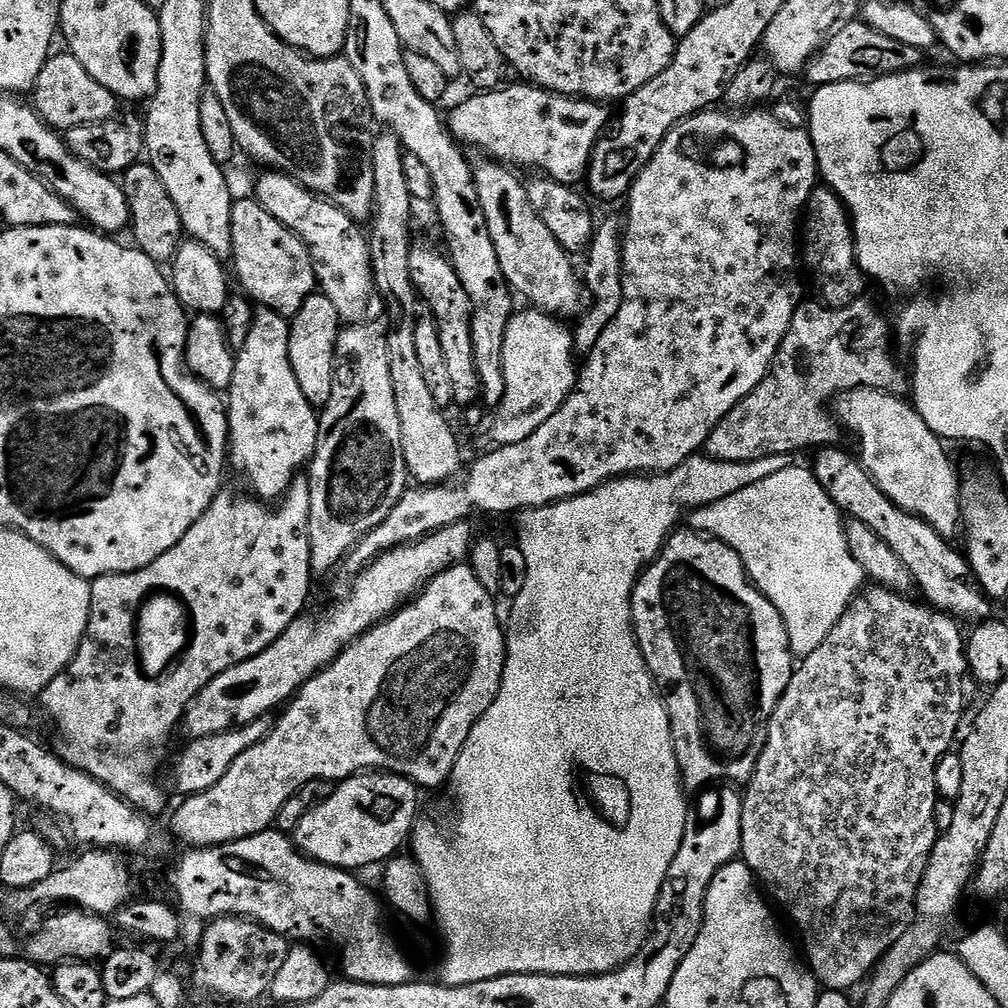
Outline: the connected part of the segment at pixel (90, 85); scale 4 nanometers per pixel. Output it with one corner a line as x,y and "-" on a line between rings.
58,52
49,55
47,62
42,66
42,74
38,74
36,86
30,93
31,103
40,117
61,134
66,134
70,129
83,124
97,124
113,119
117,115
117,96
106,90
102,82
94,82
94,78
86,74
82,62
78,62
78,58
74,58
71,52

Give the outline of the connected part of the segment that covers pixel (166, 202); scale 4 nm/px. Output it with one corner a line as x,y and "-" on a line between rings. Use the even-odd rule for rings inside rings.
147,162
131,164
122,174
122,187
132,215
130,233
135,247
146,253
155,264
167,265
176,255
180,245
185,243
184,223
178,214
178,206
174,206
174,198
166,194
166,186
162,186
162,178

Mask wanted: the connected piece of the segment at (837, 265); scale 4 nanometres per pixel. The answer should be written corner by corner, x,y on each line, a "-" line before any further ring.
817,185
808,199
802,224
802,260
816,282
823,303
832,309
845,308
861,299
866,277
858,267
856,237
848,209
827,185

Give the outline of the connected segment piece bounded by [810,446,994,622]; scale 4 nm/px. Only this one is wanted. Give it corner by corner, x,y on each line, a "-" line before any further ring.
824,446
819,449
816,461
810,464
812,472
818,478
822,490
830,494
837,508
845,517
866,522
898,558
902,558
902,566
910,570
913,585
918,589
925,601
937,612
947,612
957,621
972,620
983,622
993,615
993,601
984,594
980,583
974,578
968,558
959,547
953,546
949,540
942,538
938,530
934,530
922,518
902,510
874,482
874,478
860,463
855,455
843,452
837,446

